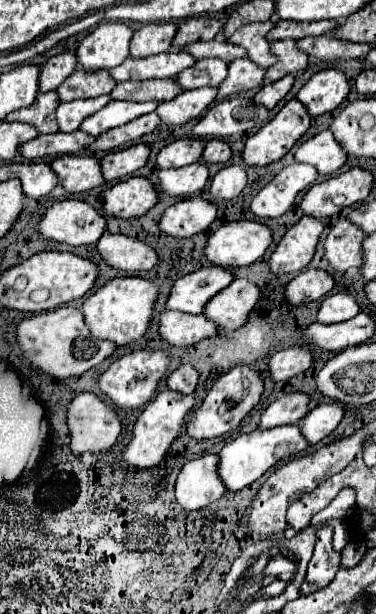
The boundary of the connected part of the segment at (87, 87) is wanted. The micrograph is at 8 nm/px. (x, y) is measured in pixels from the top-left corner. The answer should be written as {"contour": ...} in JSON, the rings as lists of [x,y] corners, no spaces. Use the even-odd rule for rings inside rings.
{"contour":[[[75,70],[55,92],[61,102],[71,102],[79,98],[95,98],[101,94],[109,94],[115,86],[115,80],[109,78],[107,70],[95,70],[95,74],[87,74],[87,70]]]}

